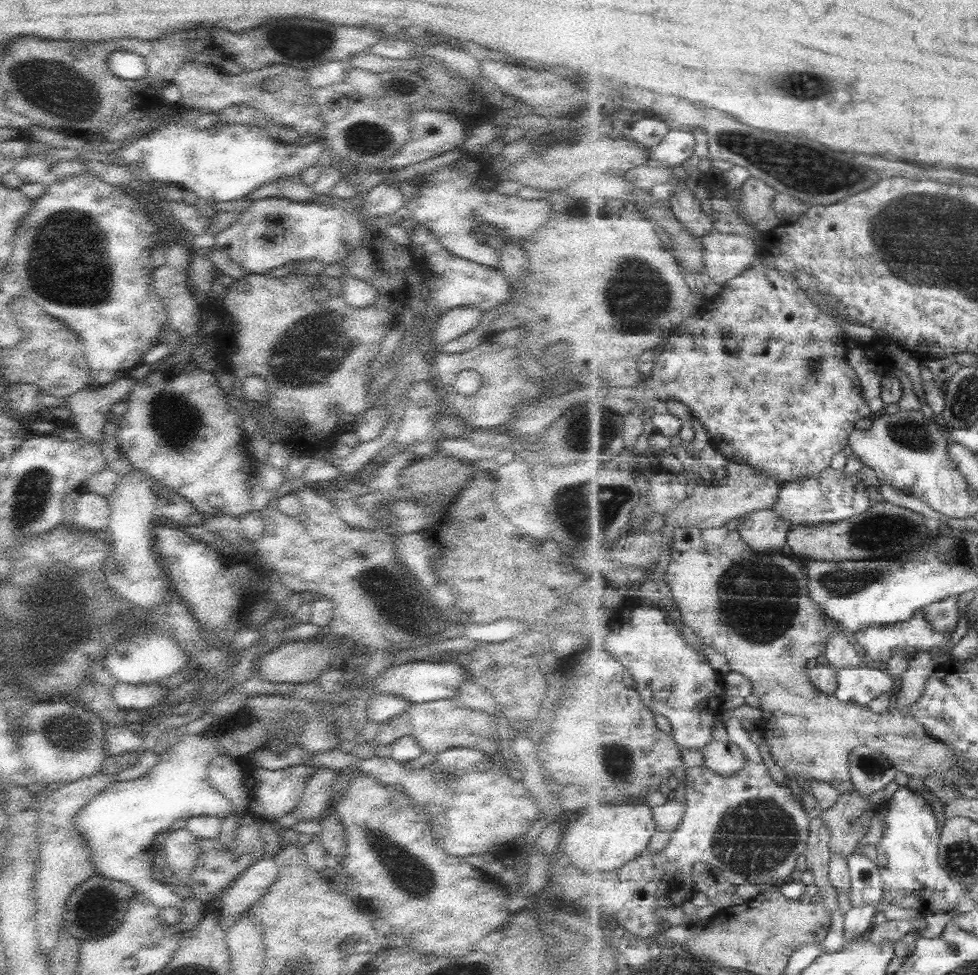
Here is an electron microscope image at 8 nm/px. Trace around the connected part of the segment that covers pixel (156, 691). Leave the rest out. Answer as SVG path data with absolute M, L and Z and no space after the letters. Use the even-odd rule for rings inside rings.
M118 683L112 694L118 706L124 710L152 708L164 699L164 686L156 683L124 684Z

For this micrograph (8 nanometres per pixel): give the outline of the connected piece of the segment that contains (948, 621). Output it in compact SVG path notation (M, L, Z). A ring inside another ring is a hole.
M950 597L939 603L931 604L924 608L926 618L932 623L936 631L940 633L960 634L962 618L958 597Z

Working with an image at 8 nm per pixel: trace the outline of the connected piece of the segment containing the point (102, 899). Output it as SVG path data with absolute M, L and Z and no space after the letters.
M93 875L80 884L68 898L64 914L68 932L80 940L94 940L112 934L122 925L134 894L135 889L124 882Z

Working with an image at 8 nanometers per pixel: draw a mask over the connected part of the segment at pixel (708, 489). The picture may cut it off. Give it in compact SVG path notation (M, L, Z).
M730 463L728 468L730 473L726 479L723 479L721 485L699 483L693 487L686 501L680 503L680 507L672 509L670 515L665 516L675 522L676 529L726 527L733 520L742 519L752 512L772 509L780 502L780 491L783 490L786 482L748 464Z

